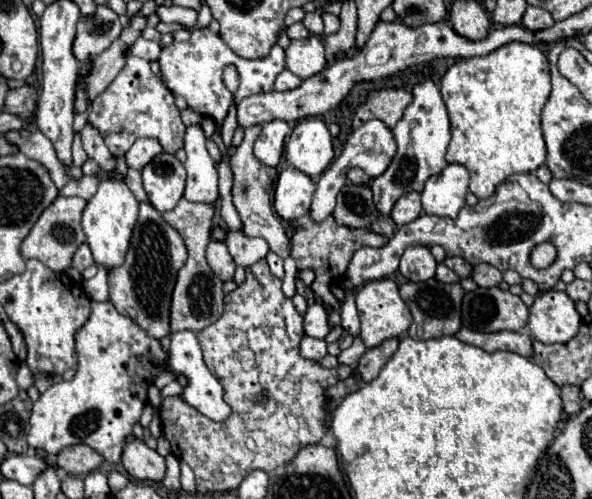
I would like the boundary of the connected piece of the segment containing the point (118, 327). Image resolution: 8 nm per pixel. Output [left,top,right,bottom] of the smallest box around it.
[28,302,168,462]

